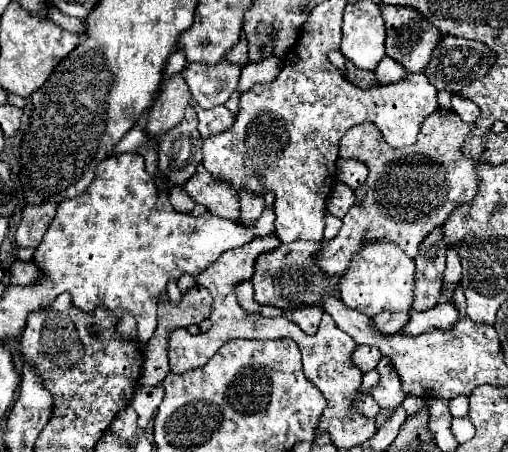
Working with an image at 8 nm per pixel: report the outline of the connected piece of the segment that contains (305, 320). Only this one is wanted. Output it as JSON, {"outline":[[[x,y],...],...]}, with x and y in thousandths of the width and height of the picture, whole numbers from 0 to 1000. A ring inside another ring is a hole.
{"outline":[[[614,675],[614,679],[598,679],[598,684],[583,684],[571,701],[602,741],[618,741],[626,719],[630,719],[630,706],[634,706],[634,684]]]}

